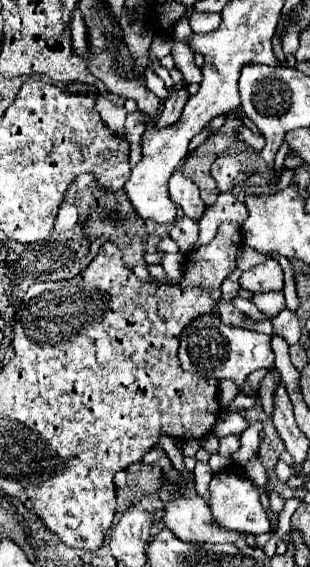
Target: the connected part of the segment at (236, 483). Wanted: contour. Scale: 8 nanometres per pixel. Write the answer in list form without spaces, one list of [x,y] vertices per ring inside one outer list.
[[[238,466],[226,468],[222,474],[214,474],[210,482],[210,512],[214,524],[224,530],[238,530],[250,534],[264,534],[270,530],[270,518],[260,504],[260,492],[252,480],[240,474]]]

